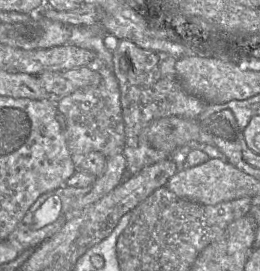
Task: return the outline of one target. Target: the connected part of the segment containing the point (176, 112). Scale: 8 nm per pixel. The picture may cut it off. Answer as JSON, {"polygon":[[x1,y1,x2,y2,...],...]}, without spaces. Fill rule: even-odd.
{"polygon":[[126,39,119,40,118,47,113,52,113,73,119,84,124,122,125,145,122,153,126,159,125,177,170,158,173,153,157,150,147,141,145,127,153,120,168,116,197,119,209,106,184,90,175,71,176,61,169,54,142,49]]}

